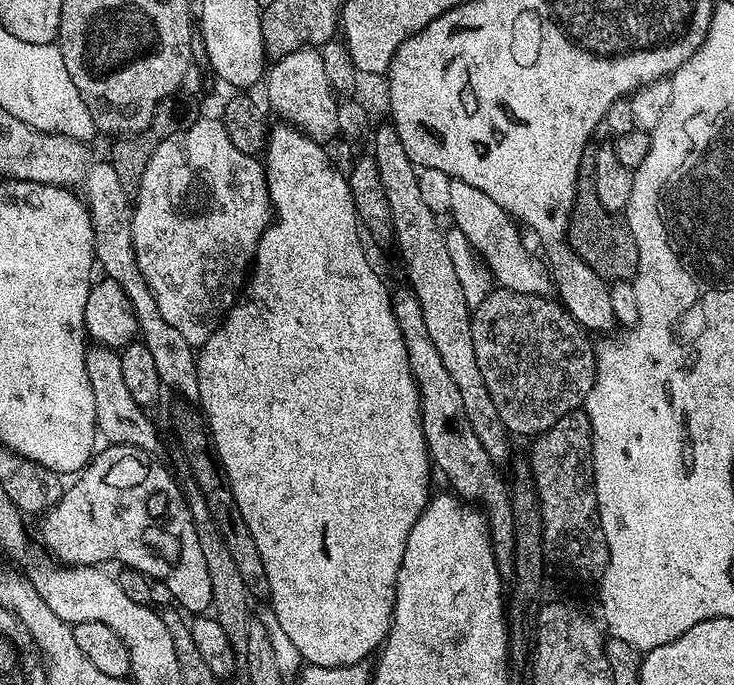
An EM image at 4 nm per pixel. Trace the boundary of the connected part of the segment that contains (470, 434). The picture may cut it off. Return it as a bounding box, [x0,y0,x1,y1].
[392,286,514,577]

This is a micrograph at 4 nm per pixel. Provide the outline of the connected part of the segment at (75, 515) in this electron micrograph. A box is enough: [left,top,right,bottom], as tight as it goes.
[40,444,212,613]

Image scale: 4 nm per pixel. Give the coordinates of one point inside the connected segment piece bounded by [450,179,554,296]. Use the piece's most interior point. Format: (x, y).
(491, 232)

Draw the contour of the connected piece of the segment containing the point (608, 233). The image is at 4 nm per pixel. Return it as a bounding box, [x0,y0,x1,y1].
[566,150,638,282]

